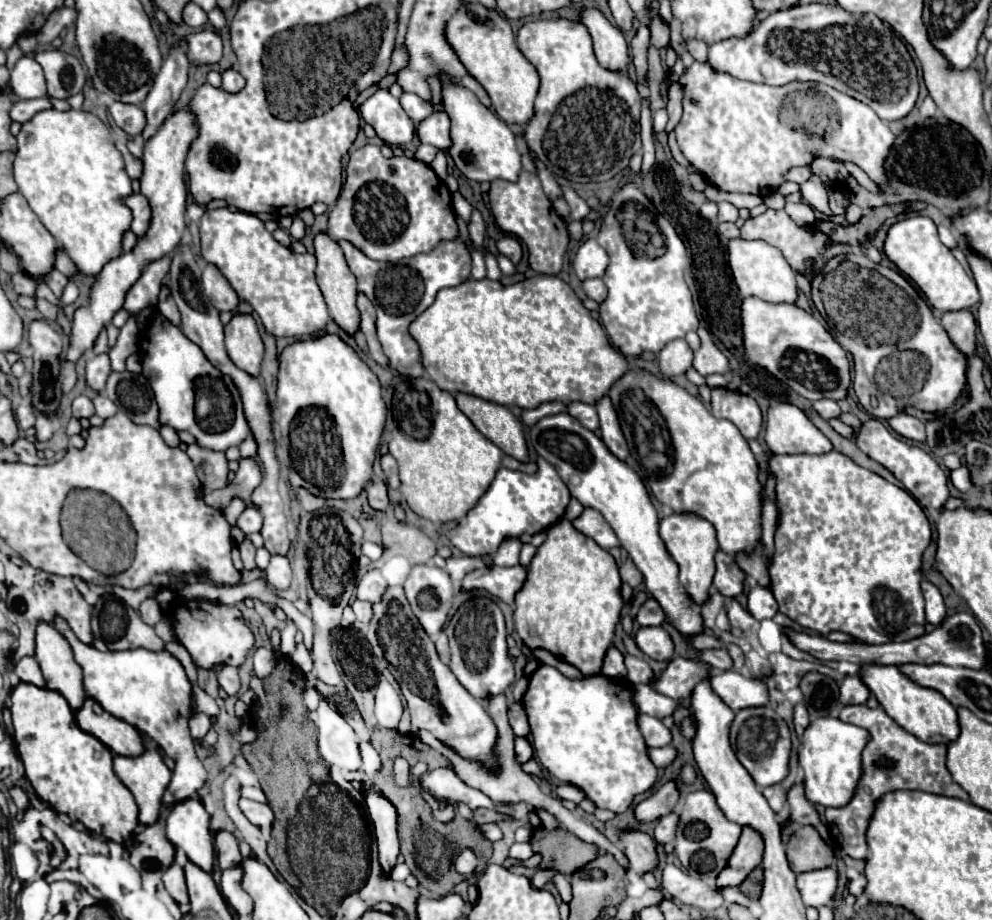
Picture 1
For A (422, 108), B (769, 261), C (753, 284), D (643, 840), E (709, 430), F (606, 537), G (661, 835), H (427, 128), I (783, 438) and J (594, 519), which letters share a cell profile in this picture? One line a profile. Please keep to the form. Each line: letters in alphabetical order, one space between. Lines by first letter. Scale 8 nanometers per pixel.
A
B C
D
E
F J
G
H
I

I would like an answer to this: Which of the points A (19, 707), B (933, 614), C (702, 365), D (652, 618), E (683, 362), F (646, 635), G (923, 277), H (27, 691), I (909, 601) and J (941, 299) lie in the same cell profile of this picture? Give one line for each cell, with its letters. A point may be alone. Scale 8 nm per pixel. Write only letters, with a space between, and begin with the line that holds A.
A H
B
C
D
E
F
G J
I

